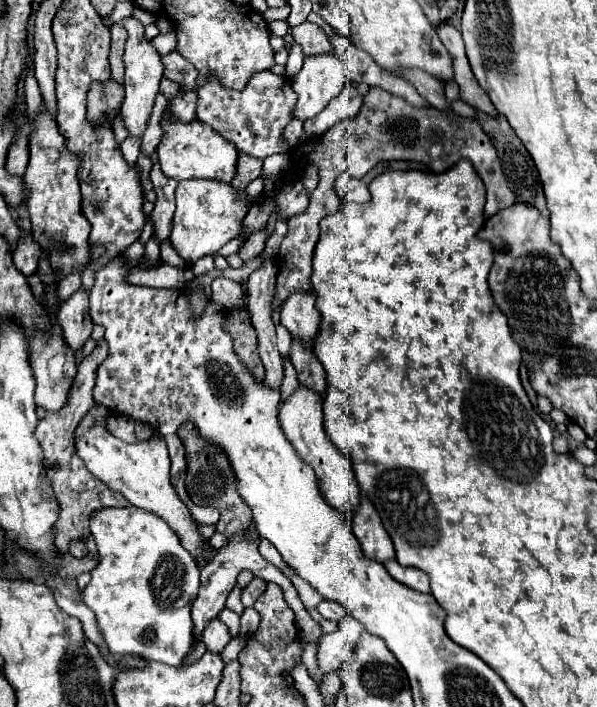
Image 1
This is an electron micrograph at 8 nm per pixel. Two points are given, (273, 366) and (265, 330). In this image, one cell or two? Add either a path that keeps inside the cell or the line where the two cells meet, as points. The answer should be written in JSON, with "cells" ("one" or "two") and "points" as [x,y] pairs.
{"cells":"one","points":[[265,356]]}

